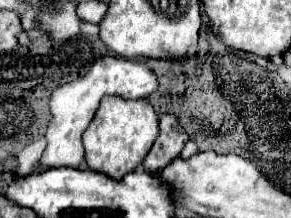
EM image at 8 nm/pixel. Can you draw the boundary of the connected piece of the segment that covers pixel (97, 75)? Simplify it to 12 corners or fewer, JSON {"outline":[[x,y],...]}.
{"outline":[[102,56],[56,86],[42,170],[78,168],[104,96],[146,98],[146,64]]}

